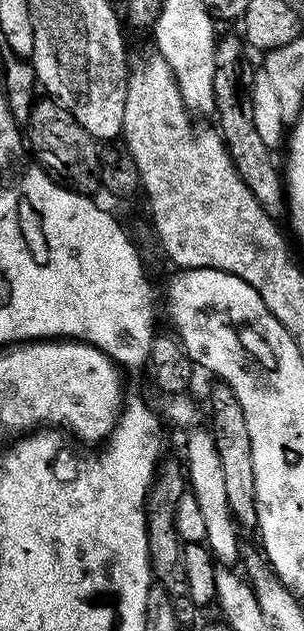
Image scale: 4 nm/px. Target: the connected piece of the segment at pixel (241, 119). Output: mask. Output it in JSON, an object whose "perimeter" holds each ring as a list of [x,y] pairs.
{"perimeter":[[[223,35],[216,41],[214,52],[214,100],[215,114],[219,116],[217,125],[220,137],[230,152],[230,158],[237,168],[238,175],[246,184],[254,198],[261,204],[266,214],[276,220],[286,213],[286,189],[282,175],[275,168],[271,148],[262,143],[261,136],[253,123],[250,91],[247,83],[254,79],[254,71],[249,71],[247,62],[242,58],[245,44],[240,35]]]}

